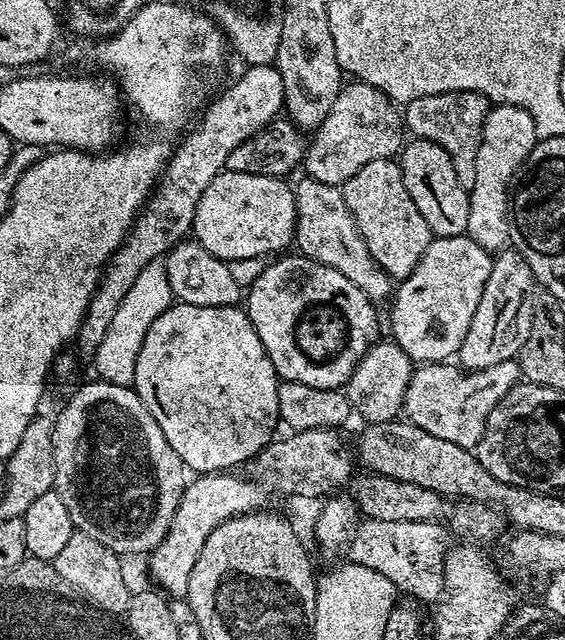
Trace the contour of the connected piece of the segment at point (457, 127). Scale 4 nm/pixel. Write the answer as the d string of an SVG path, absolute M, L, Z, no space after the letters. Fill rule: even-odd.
M446 91L438 95L422 95L422 99L409 101L402 109L405 130L413 138L421 137L446 150L454 163L458 183L466 190L472 188L472 166L476 163L478 147L482 139L482 127L490 108L487 97L474 91Z

